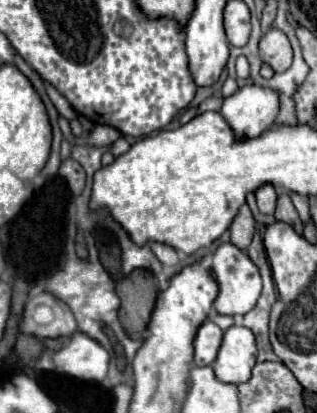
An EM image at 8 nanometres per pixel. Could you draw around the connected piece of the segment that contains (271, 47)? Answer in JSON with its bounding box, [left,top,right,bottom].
[259,29,293,73]

